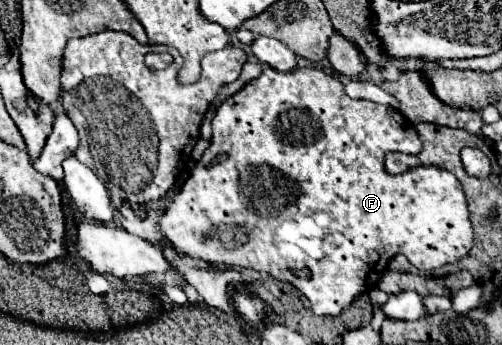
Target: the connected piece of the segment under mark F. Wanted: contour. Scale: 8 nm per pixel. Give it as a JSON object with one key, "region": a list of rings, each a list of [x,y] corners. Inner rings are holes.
{"region":[[[265,66],[263,68],[263,74],[259,76],[259,78],[255,78],[255,80],[251,80],[245,88],[241,88],[237,94],[233,94],[233,96],[229,96],[221,106],[219,106],[219,110],[217,110],[217,114],[215,114],[215,118],[213,118],[213,122],[211,122],[211,126],[213,126],[213,138],[211,138],[211,144],[209,144],[209,148],[205,150],[205,154],[203,154],[203,158],[197,162],[197,166],[195,166],[195,170],[193,170],[193,174],[187,178],[187,182],[183,184],[183,188],[179,190],[179,194],[173,198],[173,202],[171,202],[171,206],[165,210],[165,216],[163,216],[163,220],[161,220],[161,230],[163,230],[163,234],[165,234],[165,238],[177,248],[177,250],[181,250],[183,254],[187,254],[187,256],[191,256],[191,258],[201,258],[201,260],[205,260],[205,262],[211,262],[211,264],[219,264],[219,266],[243,266],[243,268],[253,268],[253,270],[259,270],[259,272],[267,272],[267,274],[271,274],[273,278],[277,278],[277,280],[285,280],[285,282],[289,282],[289,284],[293,284],[301,294],[305,294],[307,296],[307,300],[311,302],[311,306],[313,306],[313,312],[315,314],[327,314],[327,316],[339,316],[341,314],[341,310],[343,308],[349,308],[351,306],[351,302],[353,302],[353,298],[357,296],[357,294],[361,294],[361,292],[369,292],[369,290],[373,290],[377,284],[379,284],[379,278],[381,278],[381,274],[385,272],[385,268],[387,268],[387,264],[389,264],[389,260],[395,256],[395,254],[403,254],[415,268],[419,268],[419,270],[425,270],[425,272],[429,272],[429,270],[437,270],[437,268],[441,268],[441,266],[445,266],[445,264],[451,264],[451,262],[459,262],[459,258],[463,258],[469,250],[471,250],[471,246],[473,246],[473,228],[471,228],[471,224],[469,224],[469,212],[467,212],[467,202],[465,202],[465,196],[463,196],[463,188],[461,188],[461,184],[459,184],[459,180],[451,174],[451,172],[447,172],[447,170],[441,170],[441,168],[435,168],[435,166],[419,166],[419,168],[411,168],[411,170],[407,170],[405,174],[397,174],[397,176],[391,176],[391,174],[387,174],[385,172],[385,168],[383,168],[383,160],[385,160],[385,154],[387,152],[403,152],[403,154],[411,154],[411,156],[415,156],[417,152],[421,152],[421,140],[419,140],[419,136],[417,136],[417,132],[415,132],[415,128],[413,128],[413,124],[399,112],[399,110],[395,110],[395,108],[391,108],[391,106],[383,106],[383,104],[375,104],[375,102],[367,102],[367,100],[353,100],[353,98],[349,98],[347,94],[345,94],[345,90],[343,90],[343,84],[341,84],[341,80],[339,78],[335,78],[335,76],[331,76],[331,74],[325,74],[323,70],[317,70],[317,68],[295,68],[295,70],[289,70],[289,72],[277,72],[277,70],[273,70],[273,68],[269,68],[269,66]],[[245,164],[251,164],[251,166],[247,166],[247,168],[255,168],[255,172],[257,172],[257,166],[261,166],[263,170],[259,172],[259,174],[255,174],[253,172],[253,176],[251,176],[251,180],[249,180],[249,184],[253,186],[249,192],[245,190],[241,190],[241,176],[239,176],[239,170],[241,172],[245,172],[247,168],[245,168]],[[265,166],[273,166],[273,168],[277,168],[277,170],[281,170],[281,174],[285,176],[285,180],[281,182],[281,176],[279,178],[275,178],[275,186],[271,184],[273,180],[269,178],[269,174],[267,174],[267,170],[265,170]]]}

